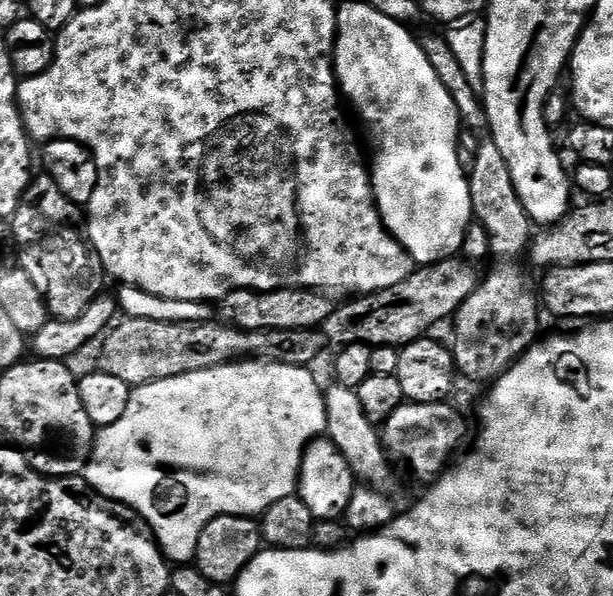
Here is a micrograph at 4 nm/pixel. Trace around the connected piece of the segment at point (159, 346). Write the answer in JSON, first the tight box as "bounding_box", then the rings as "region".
{"bounding_box":[98,318,325,386],"region":[[[123,318],[102,337],[102,344],[98,371],[113,374],[113,378],[121,378],[121,382],[132,386],[161,382],[165,378],[209,370],[213,366],[233,364],[237,360],[276,360],[305,368],[314,365],[314,360],[325,349],[322,331],[313,328],[246,332],[215,318],[185,322]]]}

